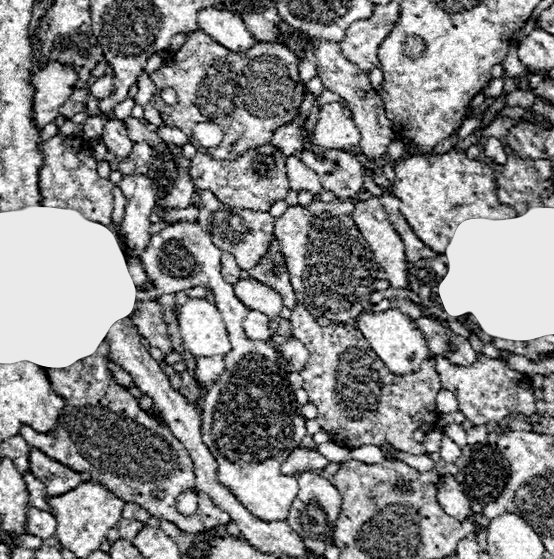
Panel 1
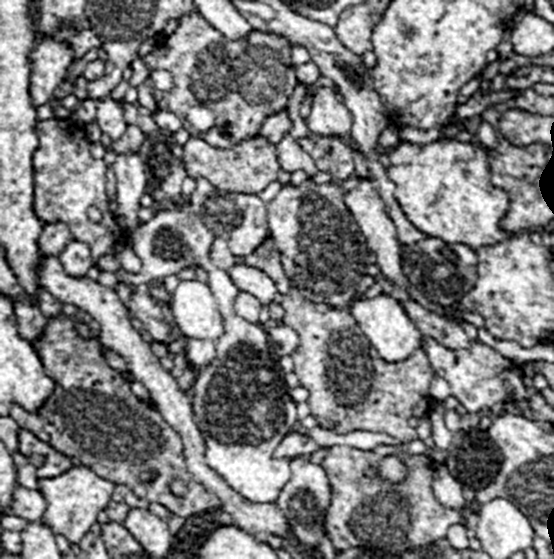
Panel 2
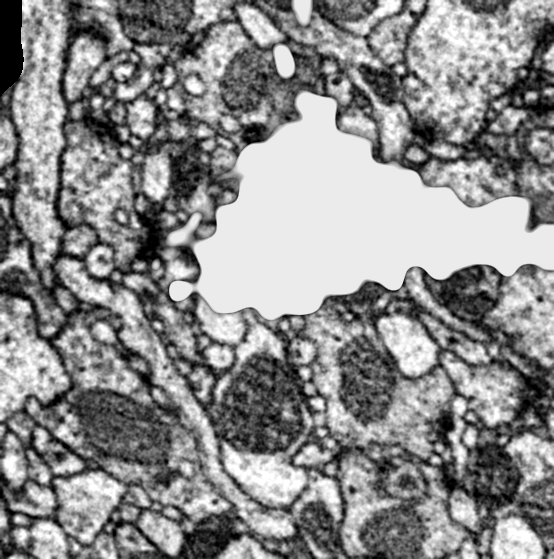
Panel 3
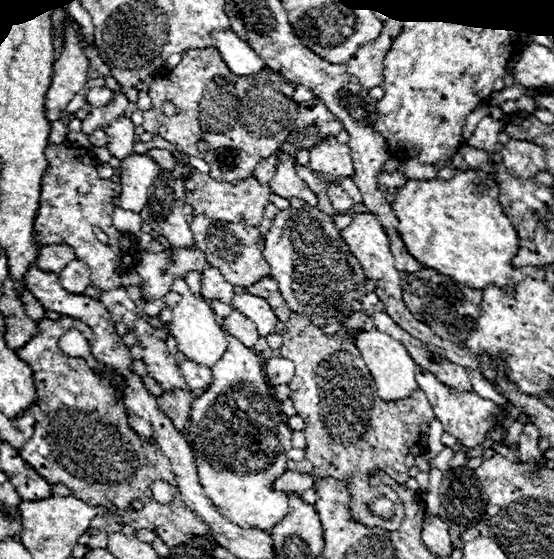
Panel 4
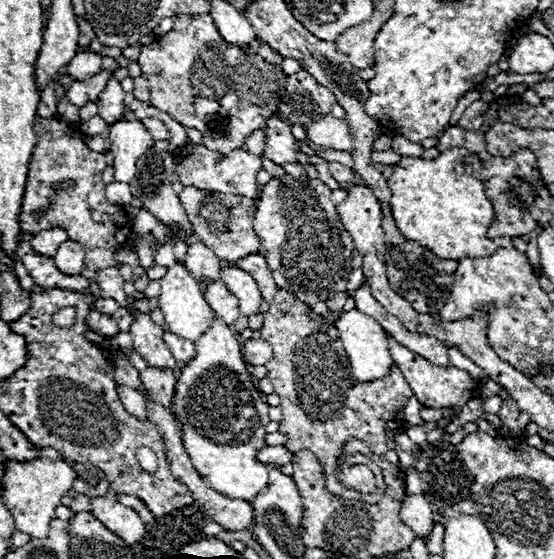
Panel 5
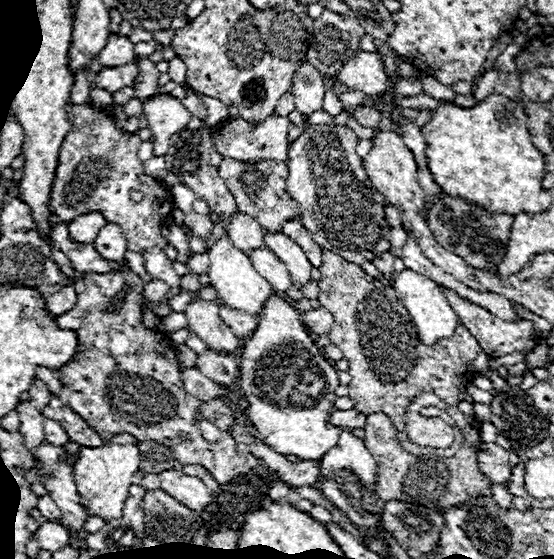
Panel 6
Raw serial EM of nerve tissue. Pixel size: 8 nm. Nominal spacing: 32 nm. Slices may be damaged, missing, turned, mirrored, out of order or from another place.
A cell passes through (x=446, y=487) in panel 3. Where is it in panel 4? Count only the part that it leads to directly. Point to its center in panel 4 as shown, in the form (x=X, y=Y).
(x=370, y=556)

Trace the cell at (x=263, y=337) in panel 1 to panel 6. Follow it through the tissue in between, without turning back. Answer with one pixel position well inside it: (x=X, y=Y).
(x=273, y=270)

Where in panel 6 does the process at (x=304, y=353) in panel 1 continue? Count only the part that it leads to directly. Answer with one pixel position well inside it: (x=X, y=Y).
(x=318, y=323)

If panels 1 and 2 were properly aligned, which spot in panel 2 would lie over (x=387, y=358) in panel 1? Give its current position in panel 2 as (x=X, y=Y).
(x=379, y=343)

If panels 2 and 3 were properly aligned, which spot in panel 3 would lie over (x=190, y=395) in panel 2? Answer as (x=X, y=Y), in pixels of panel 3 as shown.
(x=208, y=400)

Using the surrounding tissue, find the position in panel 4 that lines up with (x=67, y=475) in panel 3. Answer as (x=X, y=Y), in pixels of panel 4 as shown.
(x=36, y=499)

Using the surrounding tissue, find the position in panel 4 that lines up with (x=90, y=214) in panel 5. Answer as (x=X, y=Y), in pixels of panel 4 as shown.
(x=98, y=237)

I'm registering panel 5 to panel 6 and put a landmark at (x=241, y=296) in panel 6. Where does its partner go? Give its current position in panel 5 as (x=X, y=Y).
(x=187, y=323)

